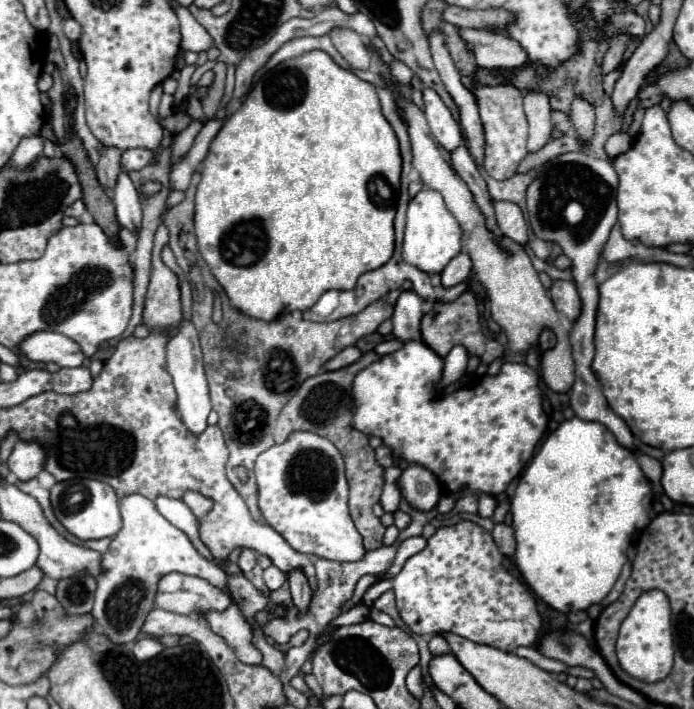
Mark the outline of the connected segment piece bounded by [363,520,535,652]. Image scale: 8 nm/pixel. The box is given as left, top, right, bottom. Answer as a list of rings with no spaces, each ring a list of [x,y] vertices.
[[[461,520],[453,526],[439,528],[427,540],[427,546],[405,562],[405,566],[395,578],[373,584],[365,592],[363,602],[371,606],[386,590],[393,590],[397,592],[397,610],[403,622],[415,634],[431,636],[431,634],[437,634],[439,630],[453,632],[471,642],[487,644],[503,652],[513,652],[519,646],[533,646],[533,618],[535,618],[535,614],[531,614],[535,612],[533,594],[523,582],[519,582],[503,568],[501,560],[503,560],[503,554],[495,546],[491,534],[485,532],[481,526],[477,526],[475,522]]]

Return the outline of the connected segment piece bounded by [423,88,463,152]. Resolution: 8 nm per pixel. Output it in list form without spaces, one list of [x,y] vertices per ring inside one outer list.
[[[423,88],[423,104],[425,104],[425,116],[429,122],[429,128],[431,128],[433,136],[437,138],[437,142],[449,152],[457,146],[461,146],[463,144],[461,130],[451,114],[451,110],[439,98],[439,94],[431,88]]]

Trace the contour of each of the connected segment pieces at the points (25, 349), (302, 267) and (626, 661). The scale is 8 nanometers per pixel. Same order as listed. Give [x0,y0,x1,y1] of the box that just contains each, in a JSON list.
[[19,332,85,368],[195,52,401,322],[617,590,673,682]]

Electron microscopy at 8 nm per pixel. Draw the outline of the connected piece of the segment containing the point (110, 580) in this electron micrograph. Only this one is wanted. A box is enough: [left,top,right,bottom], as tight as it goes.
[91,494,227,644]

